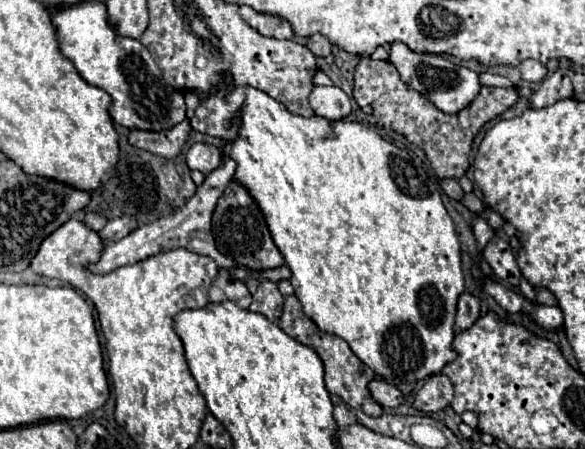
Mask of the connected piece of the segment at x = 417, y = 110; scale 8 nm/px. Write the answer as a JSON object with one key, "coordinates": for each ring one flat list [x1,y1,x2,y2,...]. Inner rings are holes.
{"coordinates":[[362,58,360,64,354,70,354,100,358,106,370,104,374,108,376,122,386,128,394,130,396,134,406,136,412,144,424,150,428,162,432,164,432,170,438,178,460,178,468,170,470,164,470,150,472,150,472,138,474,134,490,120,504,114,508,108,512,108,518,100,516,88,492,88,482,86,478,98,462,110,462,114,450,116,442,114,438,108,434,108,422,94,416,90,410,90,400,80,398,70,390,62,378,62,372,58]]}

